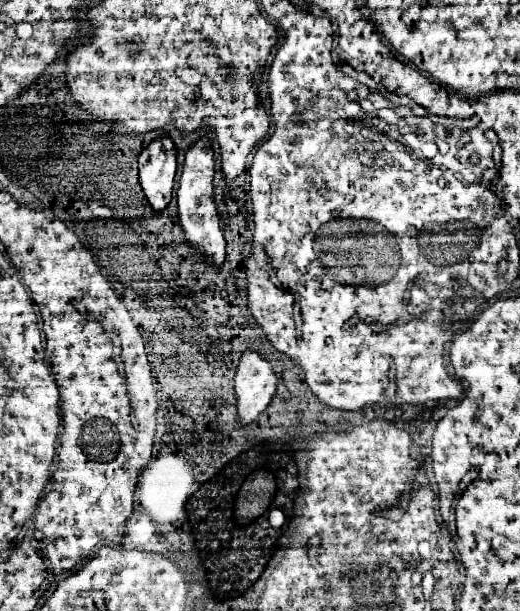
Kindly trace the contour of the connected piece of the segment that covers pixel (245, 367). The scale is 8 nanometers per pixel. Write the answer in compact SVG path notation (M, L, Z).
M245 350L237 366L235 396L241 424L253 422L271 402L277 388L277 376L271 364L255 350Z

